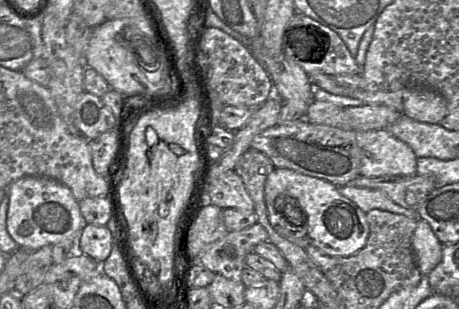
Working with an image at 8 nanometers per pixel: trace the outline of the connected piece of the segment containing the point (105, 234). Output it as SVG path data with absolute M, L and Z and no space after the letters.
M86 224L76 240L76 246L83 254L103 263L111 253L113 234L108 226Z

